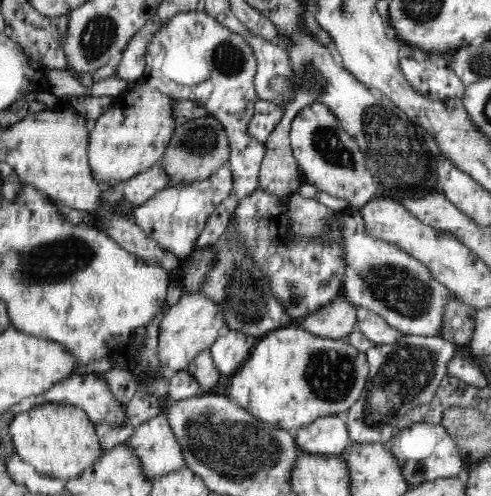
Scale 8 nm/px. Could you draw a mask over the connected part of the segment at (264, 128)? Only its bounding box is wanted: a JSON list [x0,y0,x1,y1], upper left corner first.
[248,98,285,143]

